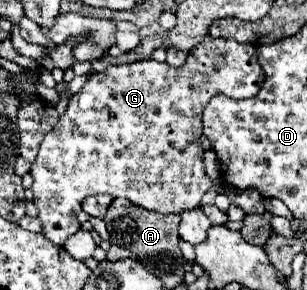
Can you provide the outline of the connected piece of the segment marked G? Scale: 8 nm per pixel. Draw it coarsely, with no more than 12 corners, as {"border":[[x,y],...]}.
{"border":[[254,45],[92,73],[44,137],[34,205],[54,245],[88,195],[196,209],[204,107],[248,99]]}

